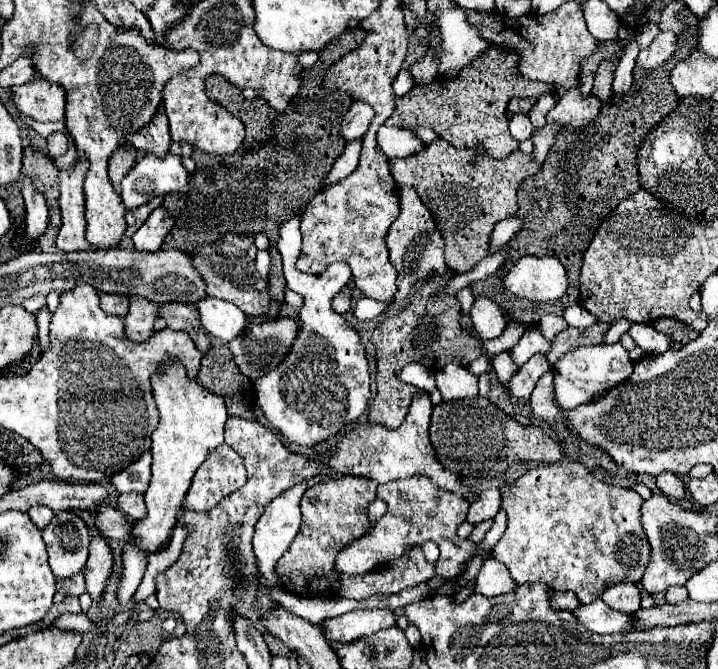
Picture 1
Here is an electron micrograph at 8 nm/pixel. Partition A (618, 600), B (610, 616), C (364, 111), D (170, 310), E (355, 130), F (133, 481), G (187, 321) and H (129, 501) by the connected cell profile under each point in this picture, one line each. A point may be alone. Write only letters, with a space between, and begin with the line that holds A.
A
B
C E
D G
F
H

